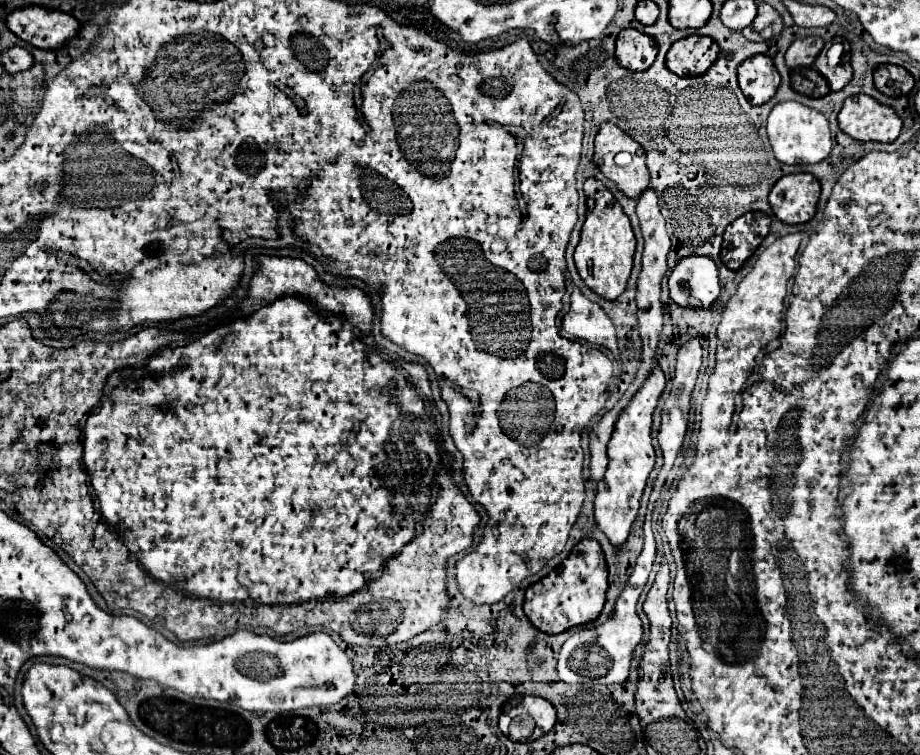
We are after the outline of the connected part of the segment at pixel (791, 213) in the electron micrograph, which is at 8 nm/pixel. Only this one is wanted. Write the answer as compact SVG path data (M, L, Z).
M809 173L785 175L773 185L769 193L769 203L783 223L799 225L813 219L819 193L821 185L813 175Z

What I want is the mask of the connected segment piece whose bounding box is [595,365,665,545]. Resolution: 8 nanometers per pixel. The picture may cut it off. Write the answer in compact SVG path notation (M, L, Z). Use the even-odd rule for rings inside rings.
M655 365L641 385L641 389L633 395L631 403L621 411L615 421L615 429L611 441L607 443L607 457L609 465L603 479L597 483L595 495L595 519L599 529L609 537L613 545L623 545L629 537L631 523L639 509L639 499L643 495L643 487L655 463L655 451L651 447L651 417L655 405L665 389L665 375L659 365Z

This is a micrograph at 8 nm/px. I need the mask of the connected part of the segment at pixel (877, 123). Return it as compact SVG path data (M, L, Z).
M855 95L843 103L839 111L839 129L857 141L891 143L901 133L899 115L871 99L869 95Z

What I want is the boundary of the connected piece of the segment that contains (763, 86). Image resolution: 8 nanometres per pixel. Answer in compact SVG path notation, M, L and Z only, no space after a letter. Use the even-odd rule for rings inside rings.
M753 55L739 65L739 87L753 105L767 103L775 95L779 83L781 77L773 59L767 55Z

